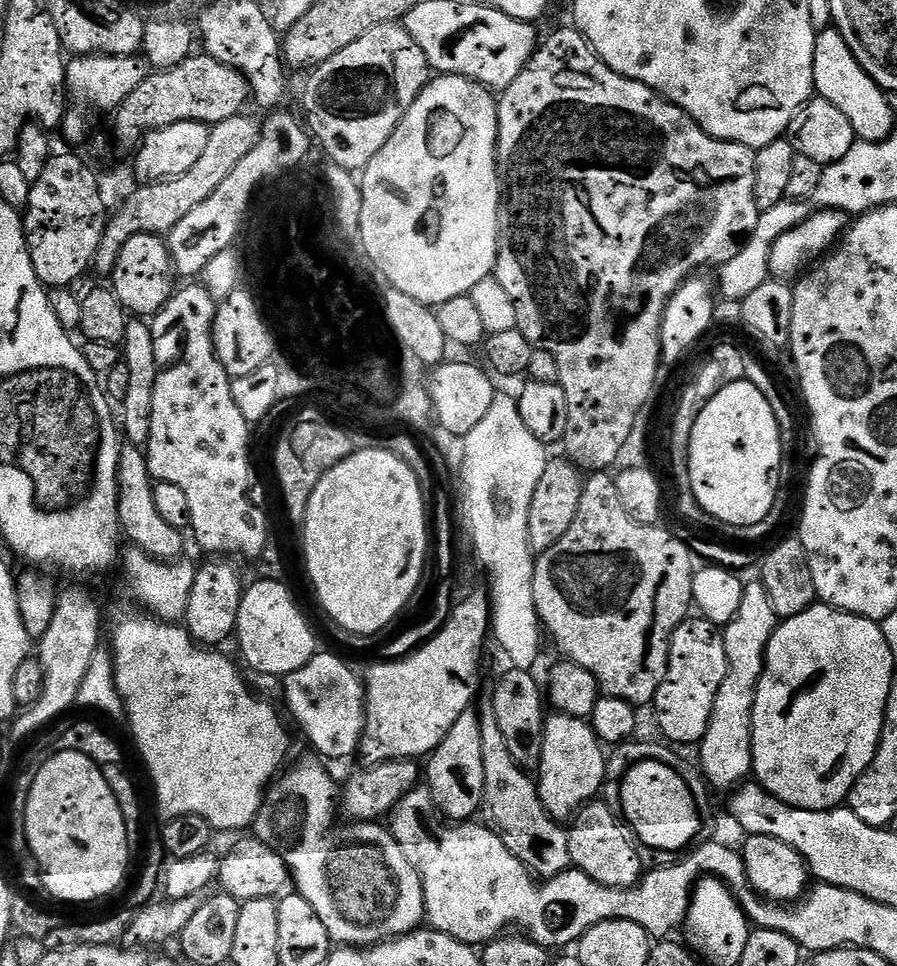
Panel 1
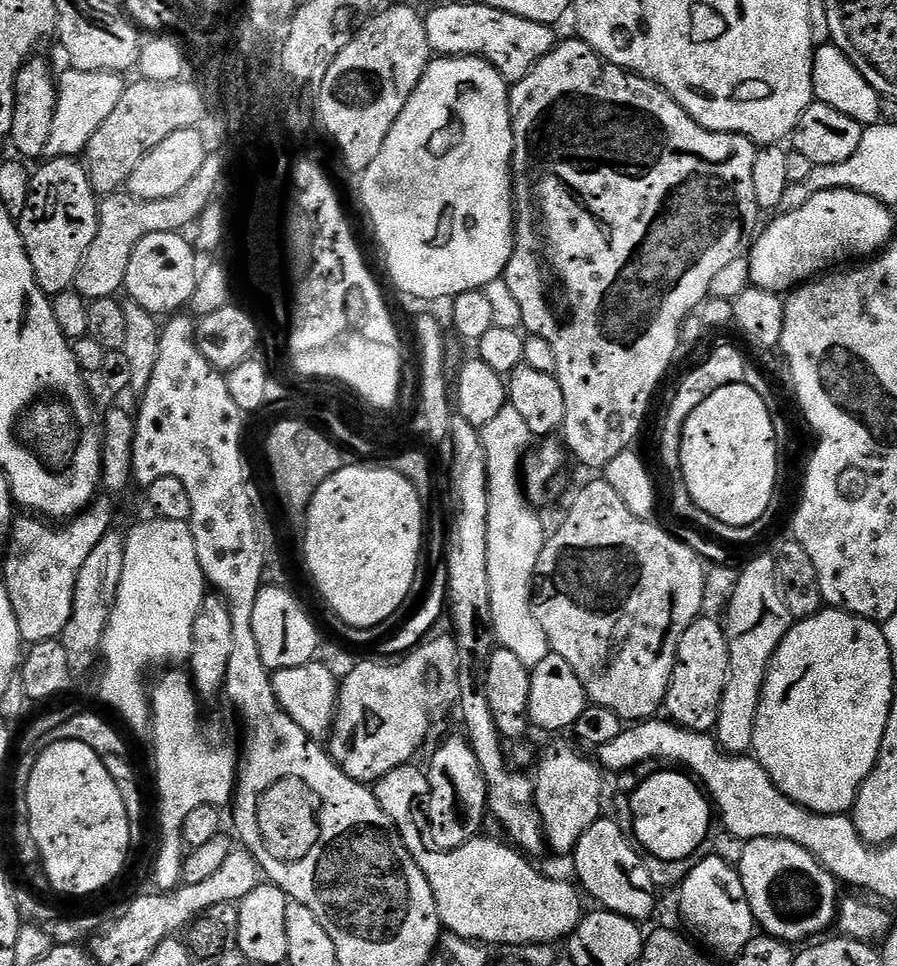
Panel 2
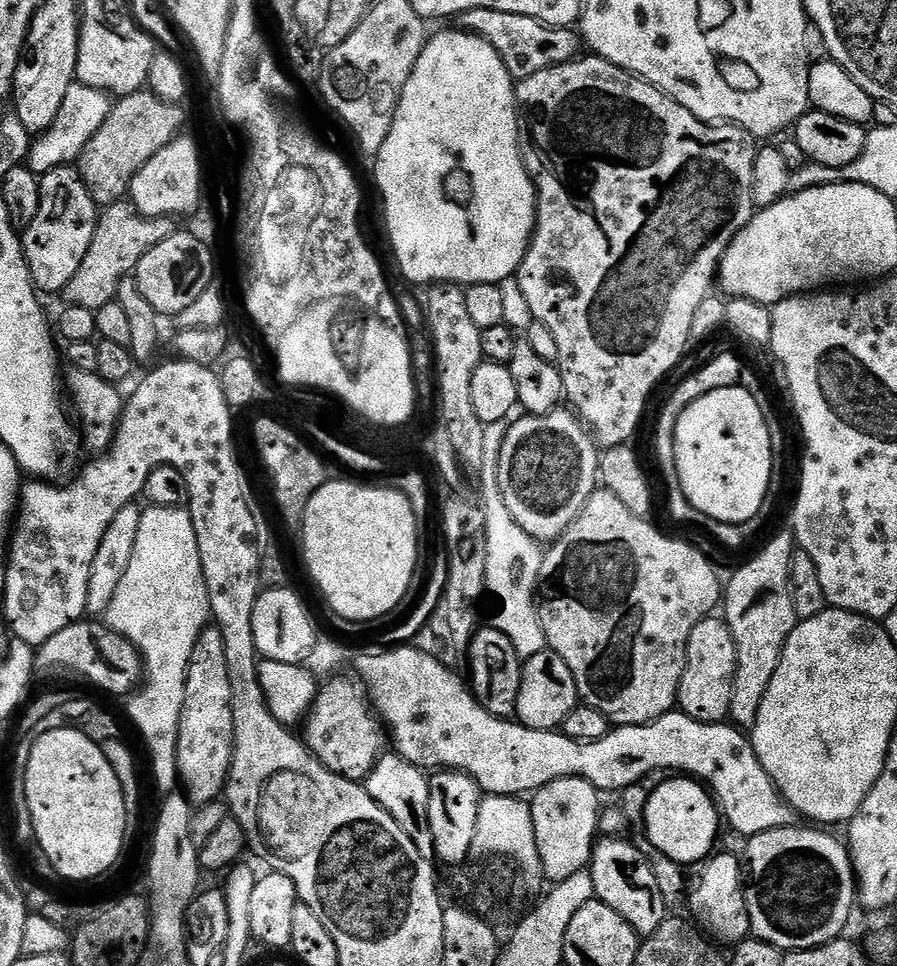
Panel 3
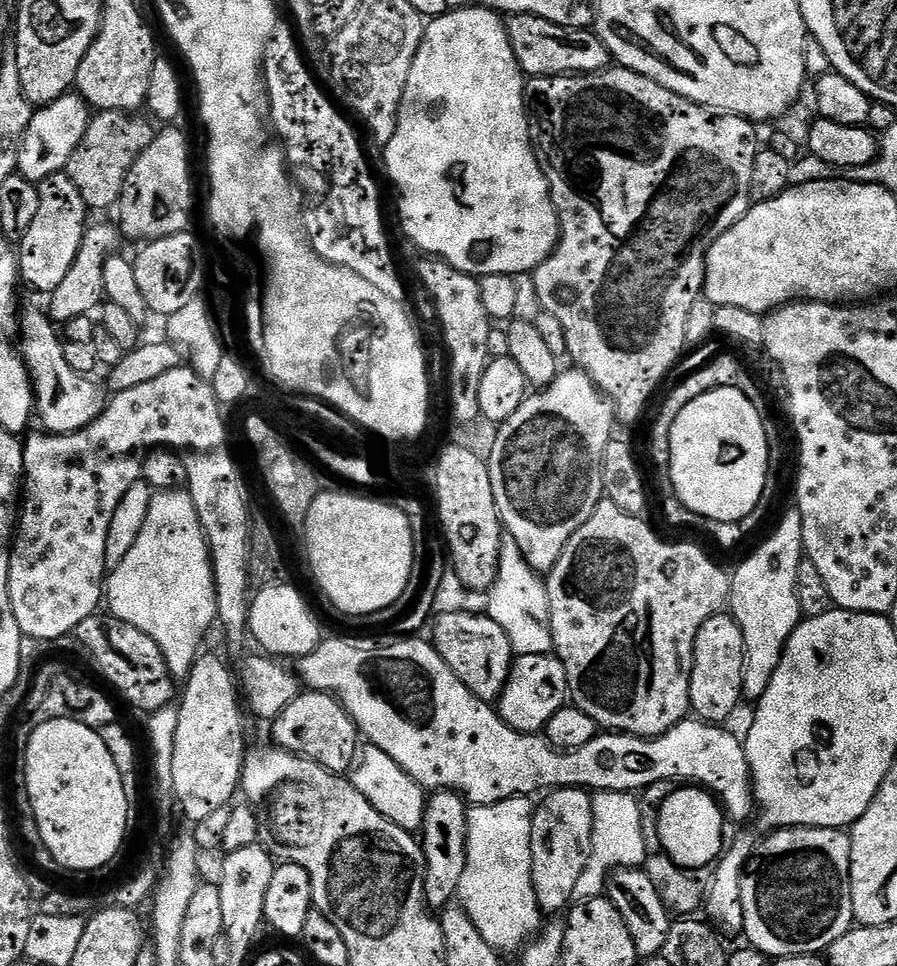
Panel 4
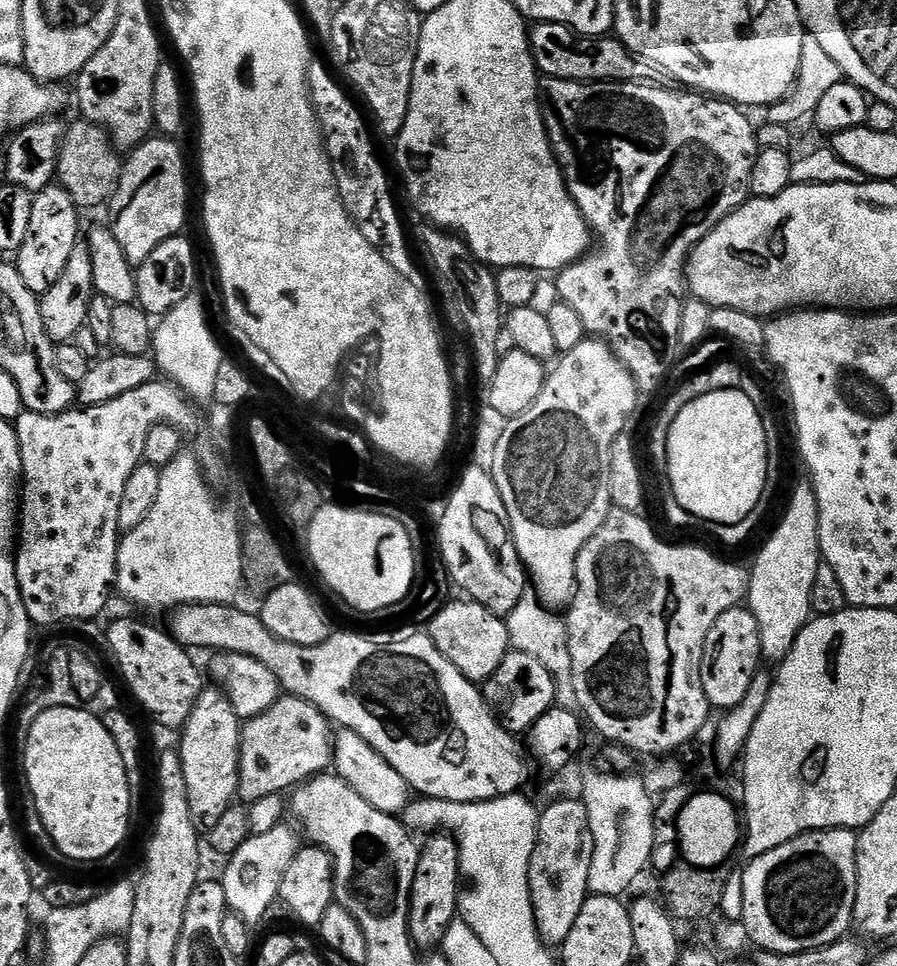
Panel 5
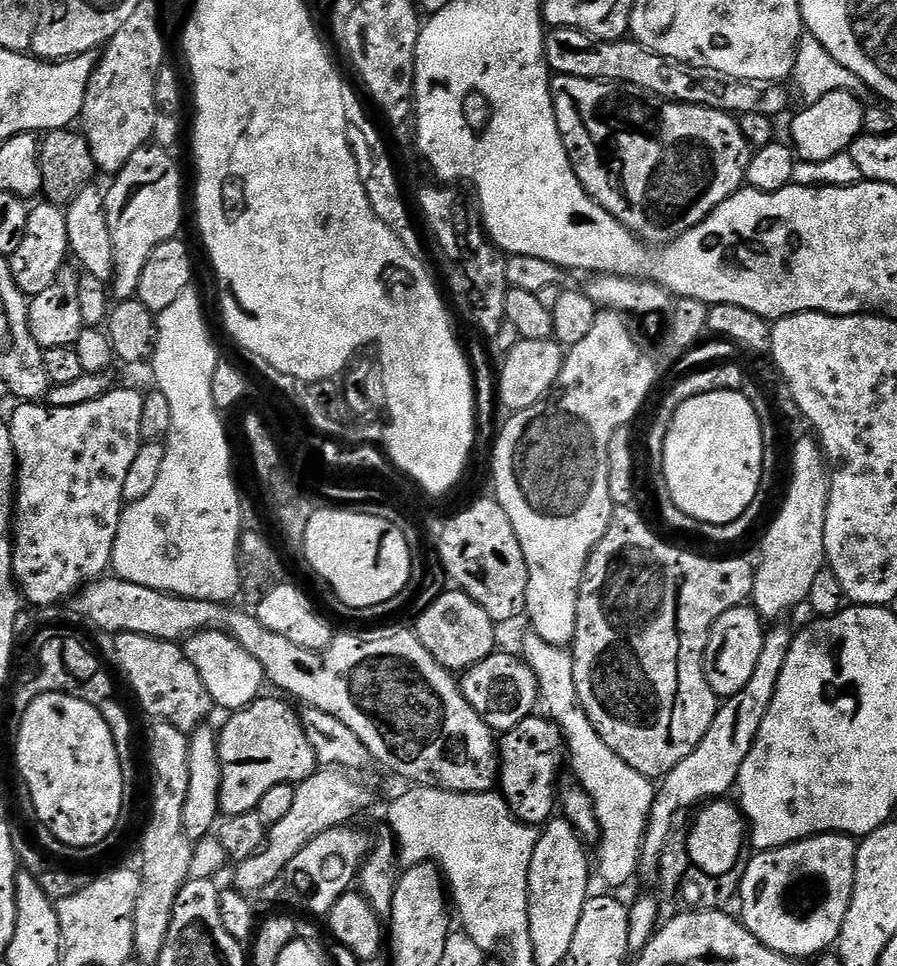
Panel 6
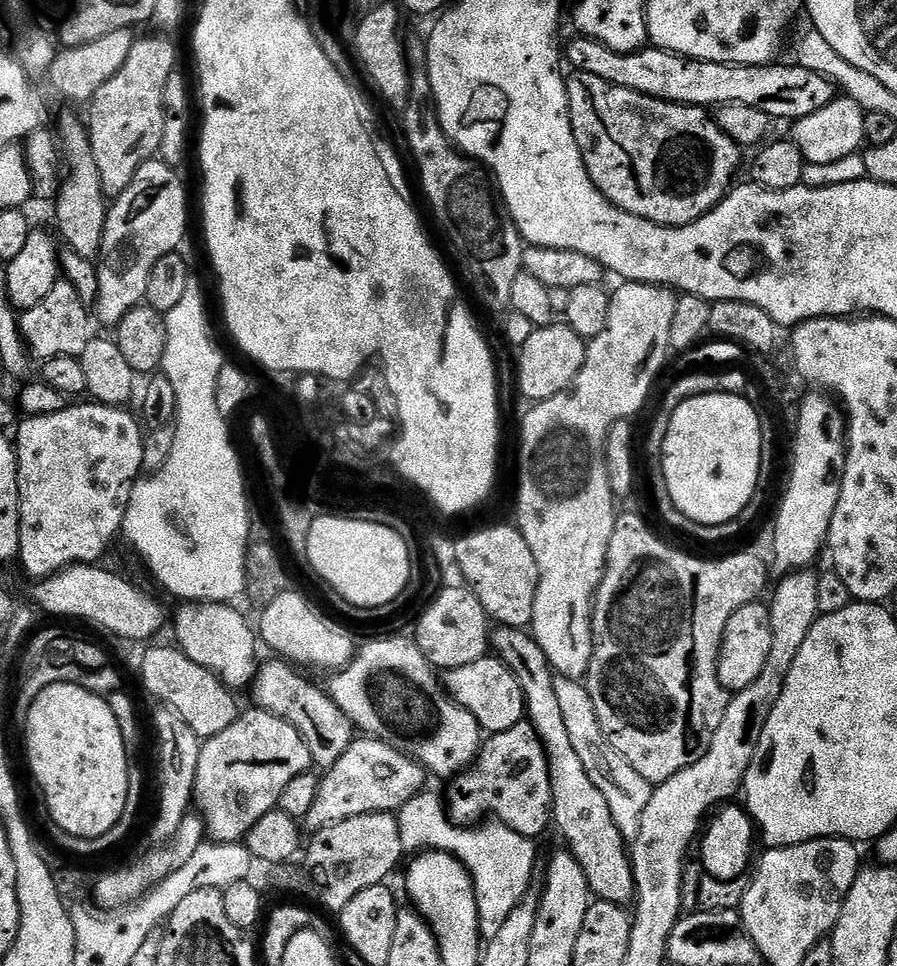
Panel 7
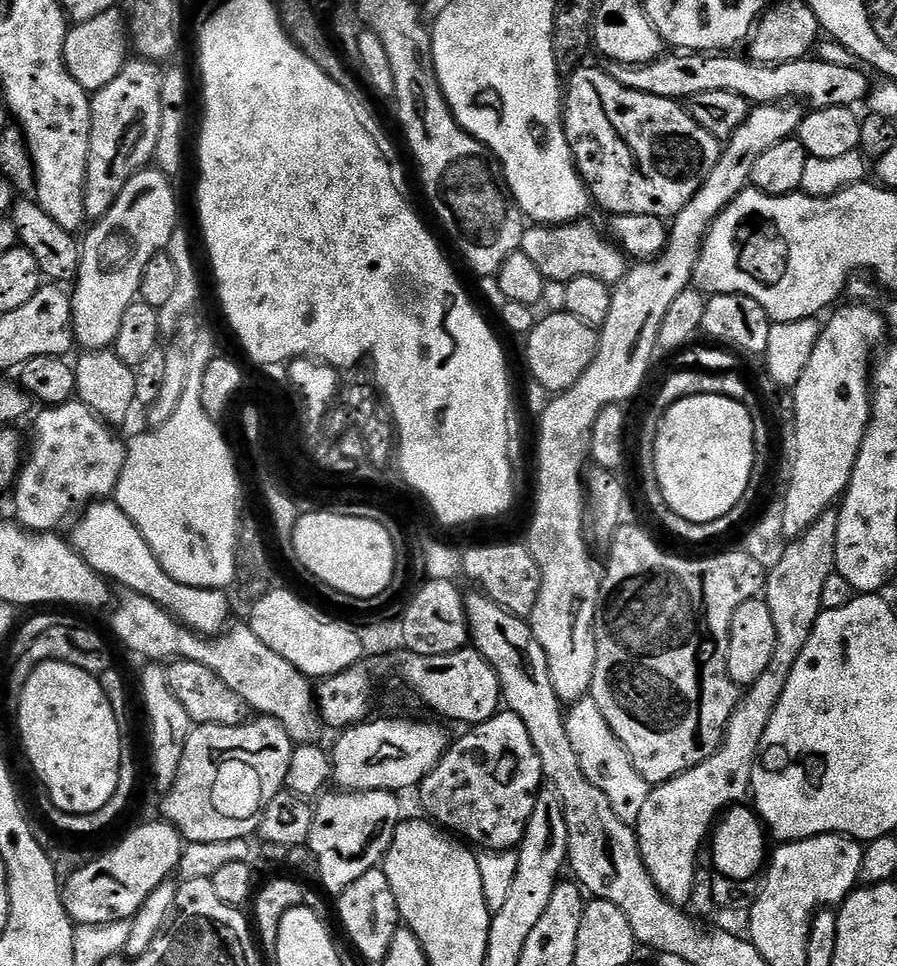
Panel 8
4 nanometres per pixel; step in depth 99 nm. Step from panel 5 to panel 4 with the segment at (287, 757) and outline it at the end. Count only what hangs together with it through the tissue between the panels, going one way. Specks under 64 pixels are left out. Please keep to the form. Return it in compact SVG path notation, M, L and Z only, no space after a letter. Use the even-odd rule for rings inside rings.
M311 690L301 691L299 696L282 710L282 714L277 720L271 721L272 728L271 743L277 748L286 748L289 752L295 752L306 760L313 760L316 764L321 764L327 772L344 774L355 765L358 759L358 747L356 748L356 736L358 740L358 729L356 723L350 718L350 714L340 704L336 697L329 692L314 692Z

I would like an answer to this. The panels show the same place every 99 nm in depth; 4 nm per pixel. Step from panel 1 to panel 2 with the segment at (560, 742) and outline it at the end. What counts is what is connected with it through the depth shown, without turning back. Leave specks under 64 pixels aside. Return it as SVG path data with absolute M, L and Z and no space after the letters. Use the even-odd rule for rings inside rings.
M560 744L548 752L548 757L536 768L535 799L544 828L547 847L556 852L575 853L586 830L601 819L600 799L604 796L602 769L595 759L587 760L568 744Z

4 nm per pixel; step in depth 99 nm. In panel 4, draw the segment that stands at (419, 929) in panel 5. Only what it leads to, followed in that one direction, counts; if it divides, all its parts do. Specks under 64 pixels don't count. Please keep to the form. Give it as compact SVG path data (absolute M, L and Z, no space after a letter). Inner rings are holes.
M436 790L427 797L422 829L424 850L424 893L429 909L440 910L457 899L456 891L462 882L462 870L466 870L466 846L468 845L468 809L458 792Z

